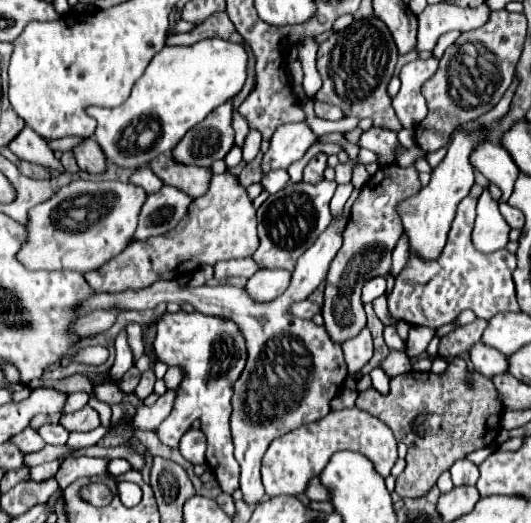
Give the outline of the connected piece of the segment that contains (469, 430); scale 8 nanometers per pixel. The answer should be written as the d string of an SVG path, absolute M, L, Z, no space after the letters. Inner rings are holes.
M456 357L454 361L450 361L446 373L442 373L442 375L436 375L432 371L428 371L428 373L410 371L410 373L392 377L390 379L390 391L386 395L382 395L380 391L376 391L374 387L370 387L370 389L366 389L366 391L362 391L358 395L356 407L362 409L362 411L372 413L382 423L386 423L392 429L394 437L398 441L406 443L406 447L408 447L406 469L396 479L396 493L400 497L418 497L418 495L424 495L436 483L436 479L444 471L448 471L452 467L454 461L464 459L470 451L488 447L496 439L496 435L500 431L498 419L502 417L502 405L500 405L498 393L496 393L492 381L486 379L486 377L480 377L478 373L472 375L474 389L470 389L466 385L466 379L468 379L466 363L460 357Z

